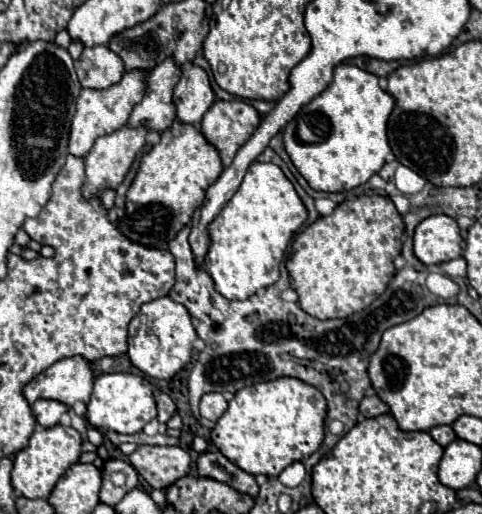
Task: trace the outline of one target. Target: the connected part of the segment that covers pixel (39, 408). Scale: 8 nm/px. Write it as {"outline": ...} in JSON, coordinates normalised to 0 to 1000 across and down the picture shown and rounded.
{"outline":[[[75,778],[66,786],[66,805],[71,805],[75,821],[91,833],[116,829],[133,802],[141,802],[141,790],[129,782],[116,782],[116,778]]]}

